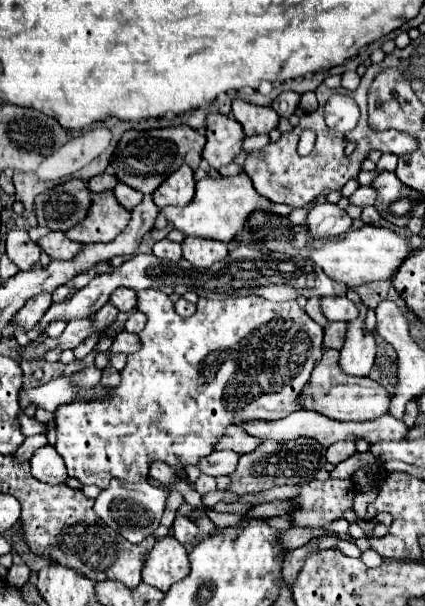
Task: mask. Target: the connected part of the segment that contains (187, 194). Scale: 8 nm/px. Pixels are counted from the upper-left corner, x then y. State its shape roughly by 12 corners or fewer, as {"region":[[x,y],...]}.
{"region":[[181,165],[153,193],[157,207],[189,205],[195,179]]}

